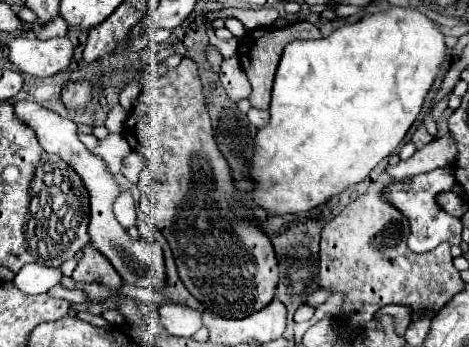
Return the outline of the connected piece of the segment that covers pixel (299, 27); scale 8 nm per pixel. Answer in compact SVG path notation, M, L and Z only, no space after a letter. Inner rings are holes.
M299 21L299 23L293 23L293 25L285 27L285 29L263 27L263 29L255 29L255 31L245 33L245 37L239 41L239 61L241 61L241 67L247 73L247 79L249 79L251 87L253 87L253 91L249 95L251 107L269 109L273 79L275 79L275 71L277 71L277 65L279 65L279 59L281 59L281 53L285 49L285 45L295 41L295 39L317 39L317 37L321 37L321 33L309 21Z

